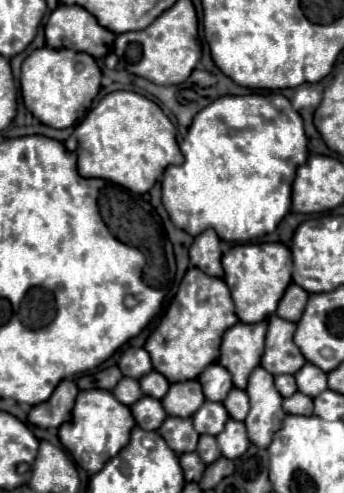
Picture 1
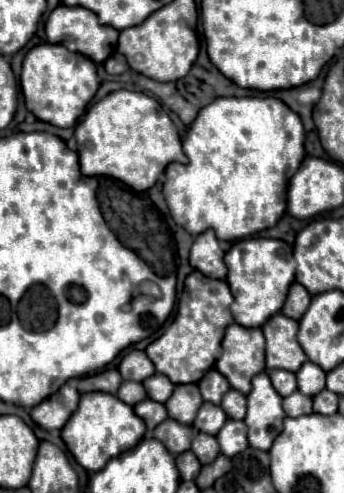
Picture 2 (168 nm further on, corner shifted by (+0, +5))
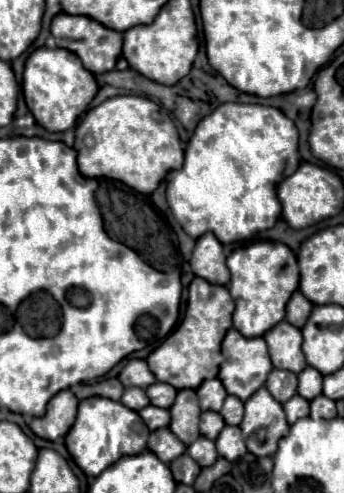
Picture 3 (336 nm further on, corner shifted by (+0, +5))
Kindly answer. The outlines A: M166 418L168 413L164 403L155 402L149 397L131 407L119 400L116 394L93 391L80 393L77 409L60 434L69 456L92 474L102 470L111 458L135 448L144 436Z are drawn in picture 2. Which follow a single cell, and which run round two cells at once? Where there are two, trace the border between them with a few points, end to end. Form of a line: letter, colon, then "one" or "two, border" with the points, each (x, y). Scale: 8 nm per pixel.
A: two, border (132, 407), (132, 410), (142, 421), (148, 433)

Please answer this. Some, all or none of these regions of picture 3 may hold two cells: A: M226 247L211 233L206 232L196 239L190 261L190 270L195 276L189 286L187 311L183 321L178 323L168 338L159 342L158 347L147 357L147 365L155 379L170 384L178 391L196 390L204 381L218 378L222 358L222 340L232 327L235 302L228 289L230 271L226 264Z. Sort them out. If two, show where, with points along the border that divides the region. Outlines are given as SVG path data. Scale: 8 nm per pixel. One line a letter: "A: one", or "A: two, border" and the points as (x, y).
A: two, border (195, 277), (203, 277), (211, 283), (227, 287)

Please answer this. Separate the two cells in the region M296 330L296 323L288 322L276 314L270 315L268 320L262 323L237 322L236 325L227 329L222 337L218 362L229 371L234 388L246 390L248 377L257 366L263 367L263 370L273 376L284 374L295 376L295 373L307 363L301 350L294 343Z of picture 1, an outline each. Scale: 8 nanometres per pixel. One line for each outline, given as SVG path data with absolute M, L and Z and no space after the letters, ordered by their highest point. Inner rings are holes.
M270 315L267 322L264 352L260 367L271 375L294 375L307 363L294 343L297 324L288 322L278 315Z
M237 322L222 337L218 362L232 376L236 389L246 390L248 377L260 366L266 340L267 322Z

